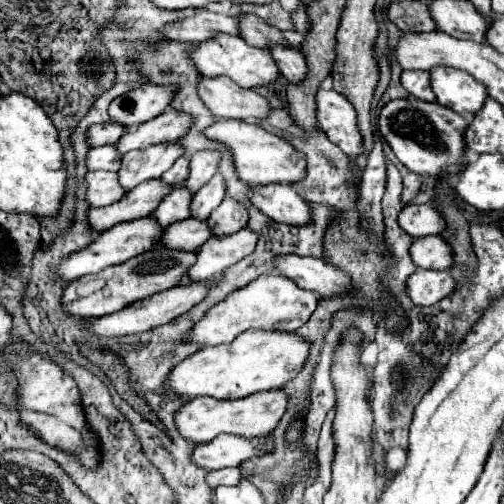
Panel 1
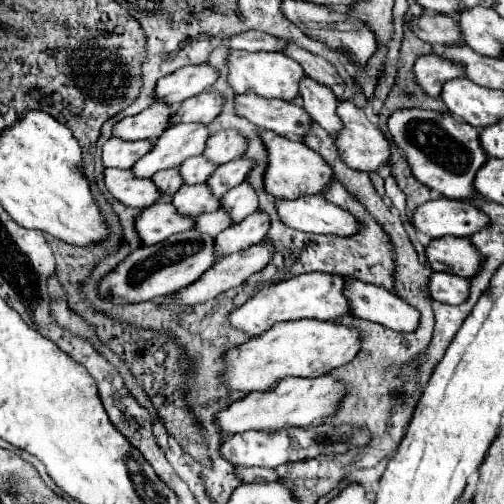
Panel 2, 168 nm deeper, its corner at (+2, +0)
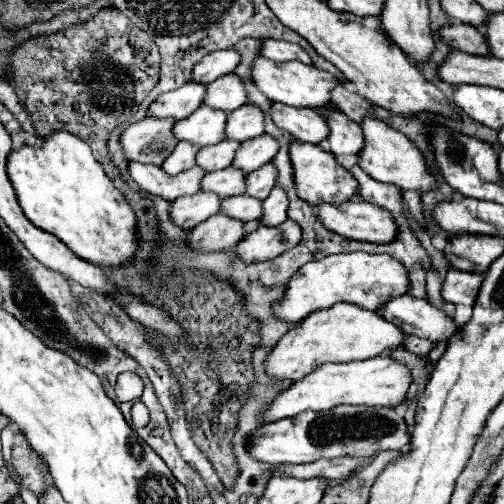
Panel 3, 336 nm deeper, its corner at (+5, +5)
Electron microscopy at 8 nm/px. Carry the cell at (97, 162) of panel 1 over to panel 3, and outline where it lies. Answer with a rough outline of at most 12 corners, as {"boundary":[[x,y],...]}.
{"boundary":[[147,116],[121,136],[127,158],[161,166],[177,120]]}

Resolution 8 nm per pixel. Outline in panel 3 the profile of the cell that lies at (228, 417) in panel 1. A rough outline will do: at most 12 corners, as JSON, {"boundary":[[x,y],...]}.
{"boundary":[[389,356],[323,364],[265,412],[399,406],[411,370]]}

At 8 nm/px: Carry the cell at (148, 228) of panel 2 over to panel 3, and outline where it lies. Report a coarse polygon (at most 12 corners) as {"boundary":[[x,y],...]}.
{"boundary":[[197,192],[171,204],[171,218],[195,228],[221,210],[215,192]]}

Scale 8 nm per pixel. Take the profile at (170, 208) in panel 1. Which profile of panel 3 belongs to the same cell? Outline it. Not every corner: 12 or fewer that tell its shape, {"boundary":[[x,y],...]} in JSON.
{"boundary":[[209,172],[201,188],[223,198],[245,192],[245,172]]}

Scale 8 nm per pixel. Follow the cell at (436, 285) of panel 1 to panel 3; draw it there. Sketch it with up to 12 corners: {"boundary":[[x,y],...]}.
{"boundary":[[451,268],[443,298],[473,306],[483,274]]}

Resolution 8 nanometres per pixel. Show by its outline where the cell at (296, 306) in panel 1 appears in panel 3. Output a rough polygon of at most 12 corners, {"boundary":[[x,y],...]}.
{"boundary":[[333,254],[299,268],[273,312],[301,322],[337,302],[379,310],[409,292],[389,254]]}

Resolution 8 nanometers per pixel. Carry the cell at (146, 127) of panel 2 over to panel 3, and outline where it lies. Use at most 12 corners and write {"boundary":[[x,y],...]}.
{"boundary":[[189,82],[165,92],[149,116],[191,116],[203,104],[203,84]]}

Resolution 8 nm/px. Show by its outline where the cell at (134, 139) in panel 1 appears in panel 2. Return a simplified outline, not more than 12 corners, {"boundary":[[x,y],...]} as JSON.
{"boundary":[[204,91],[186,99],[170,117],[178,123],[210,123],[222,97]]}

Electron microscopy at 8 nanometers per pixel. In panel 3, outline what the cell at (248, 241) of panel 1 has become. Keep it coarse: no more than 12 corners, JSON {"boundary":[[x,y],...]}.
{"boundary":[[279,186],[263,200],[263,224],[287,220],[289,198]]}

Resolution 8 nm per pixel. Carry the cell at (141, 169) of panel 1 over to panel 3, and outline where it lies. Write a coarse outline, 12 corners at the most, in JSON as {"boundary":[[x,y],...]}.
{"boundary":[[201,106],[173,132],[203,148],[225,140],[225,112]]}

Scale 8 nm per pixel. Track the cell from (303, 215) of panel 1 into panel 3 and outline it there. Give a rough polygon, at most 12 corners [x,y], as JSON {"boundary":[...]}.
{"boundary":[[363,200],[319,204],[319,220],[345,238],[389,244],[391,212]]}

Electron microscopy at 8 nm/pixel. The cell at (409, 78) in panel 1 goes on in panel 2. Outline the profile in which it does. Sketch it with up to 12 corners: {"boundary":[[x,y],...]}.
{"boundary":[[436,55],[414,63],[414,77],[426,95],[438,99],[448,79],[462,69]]}

